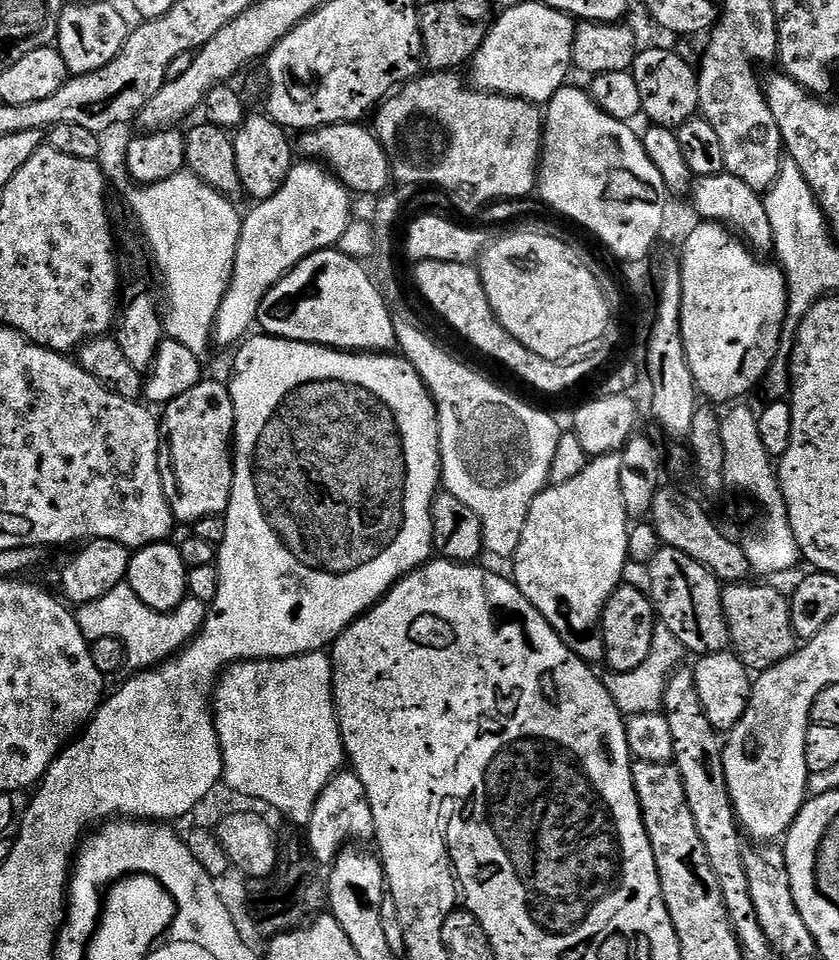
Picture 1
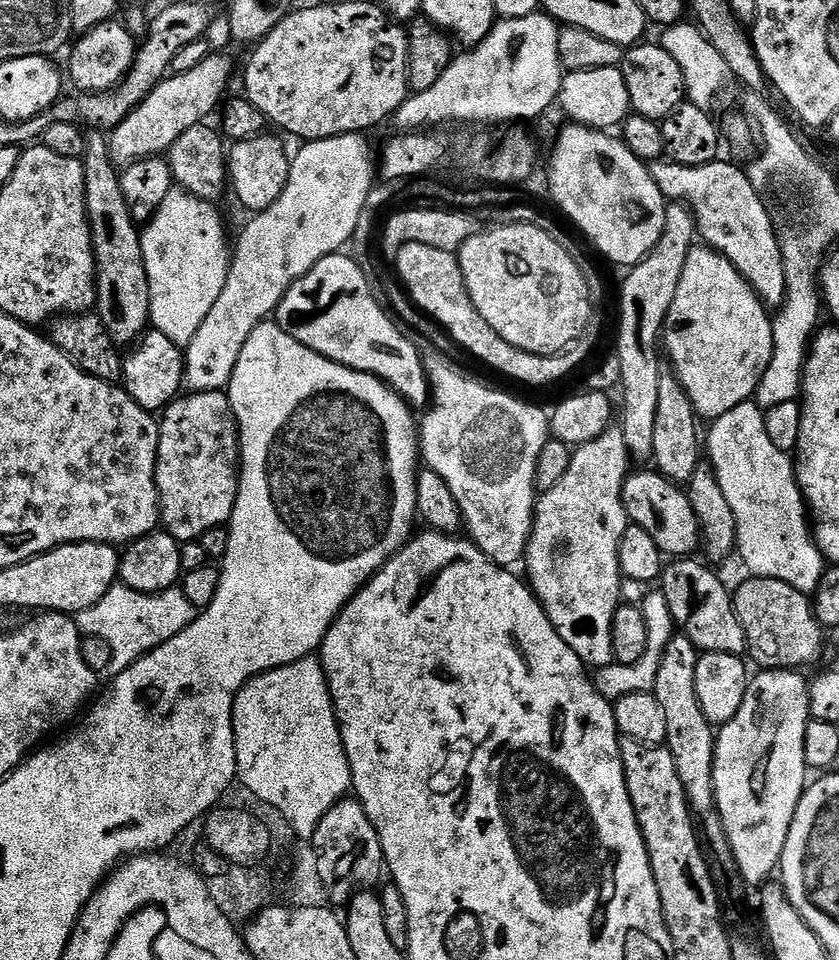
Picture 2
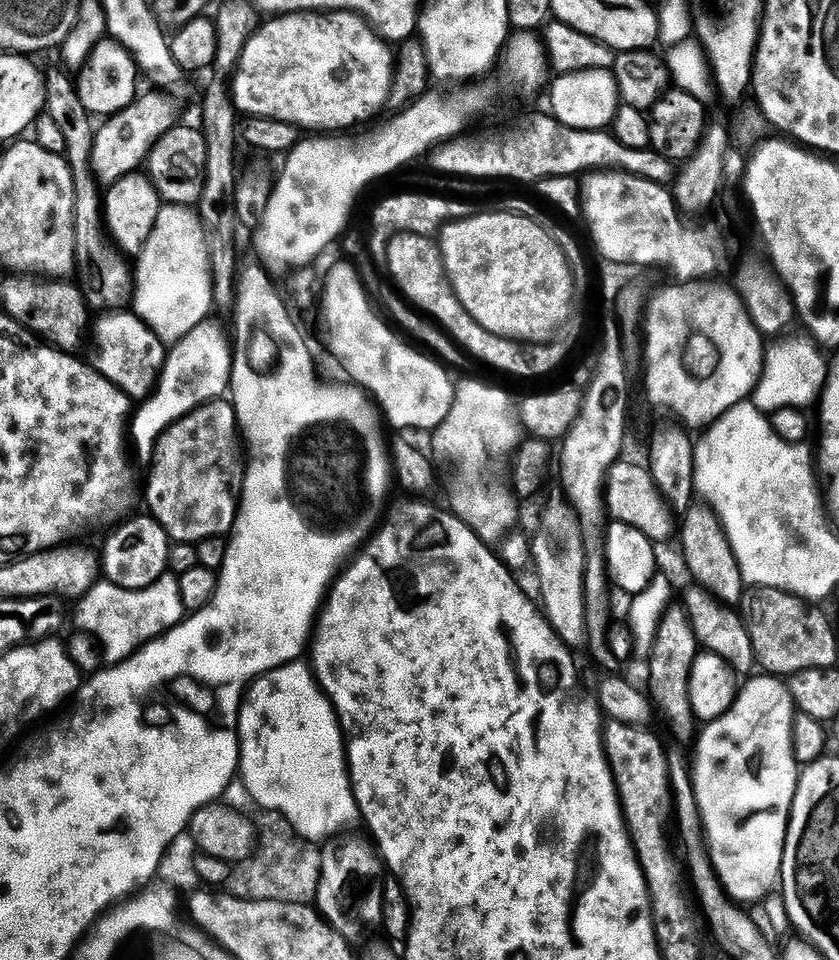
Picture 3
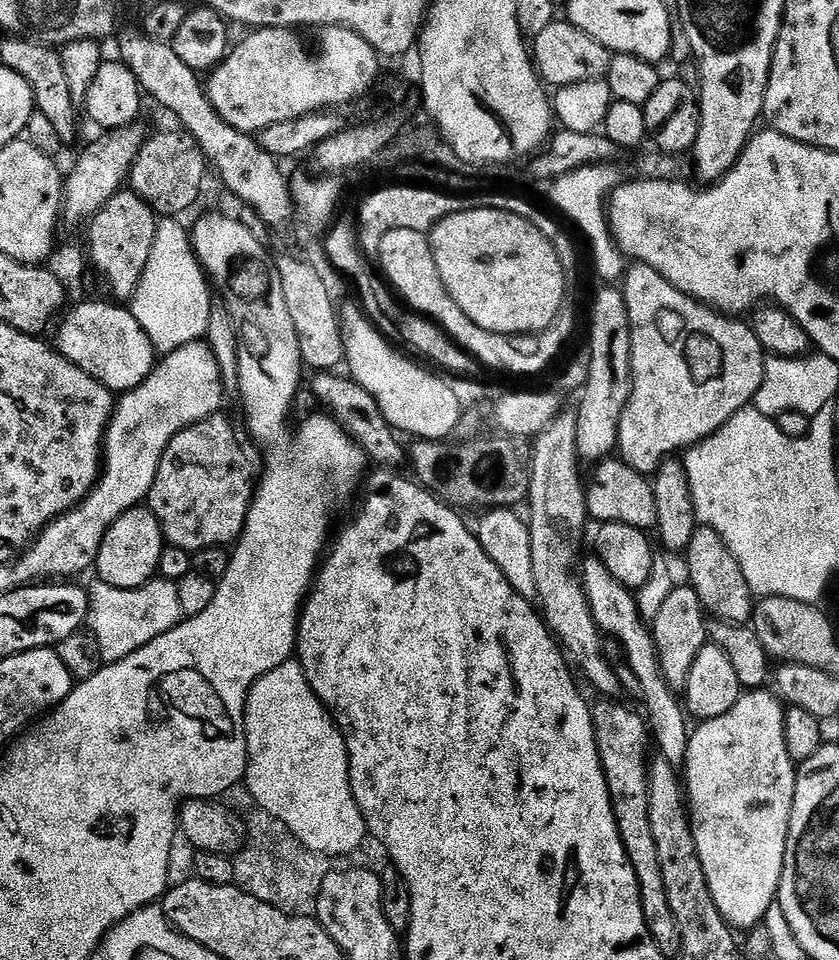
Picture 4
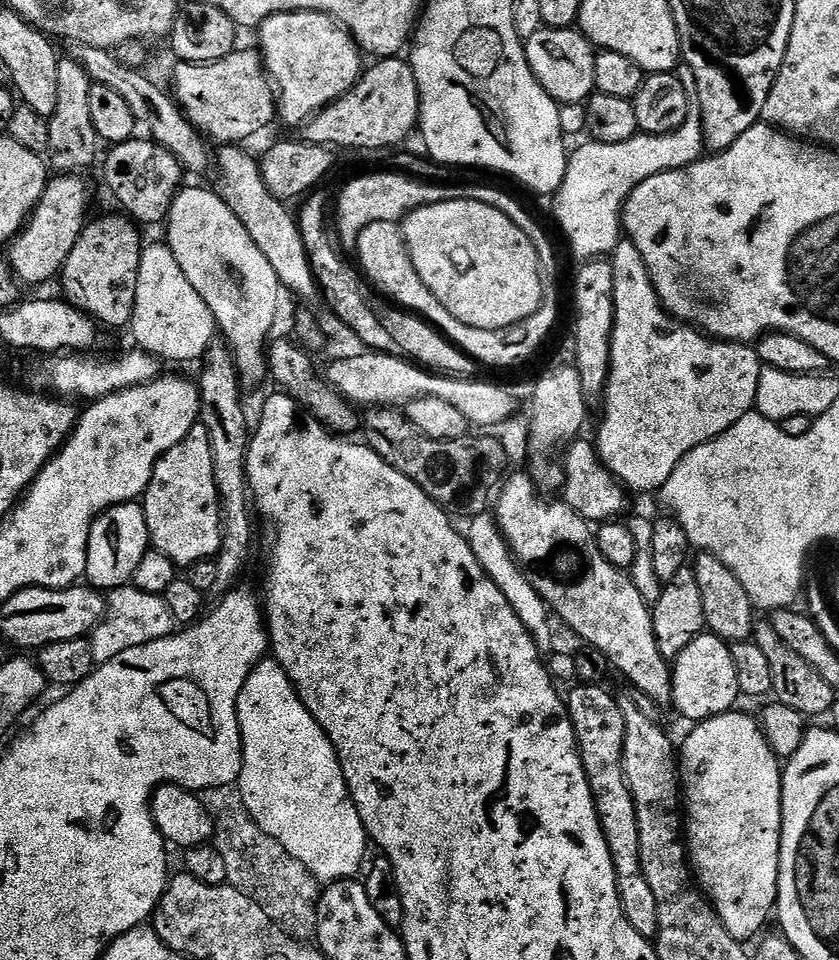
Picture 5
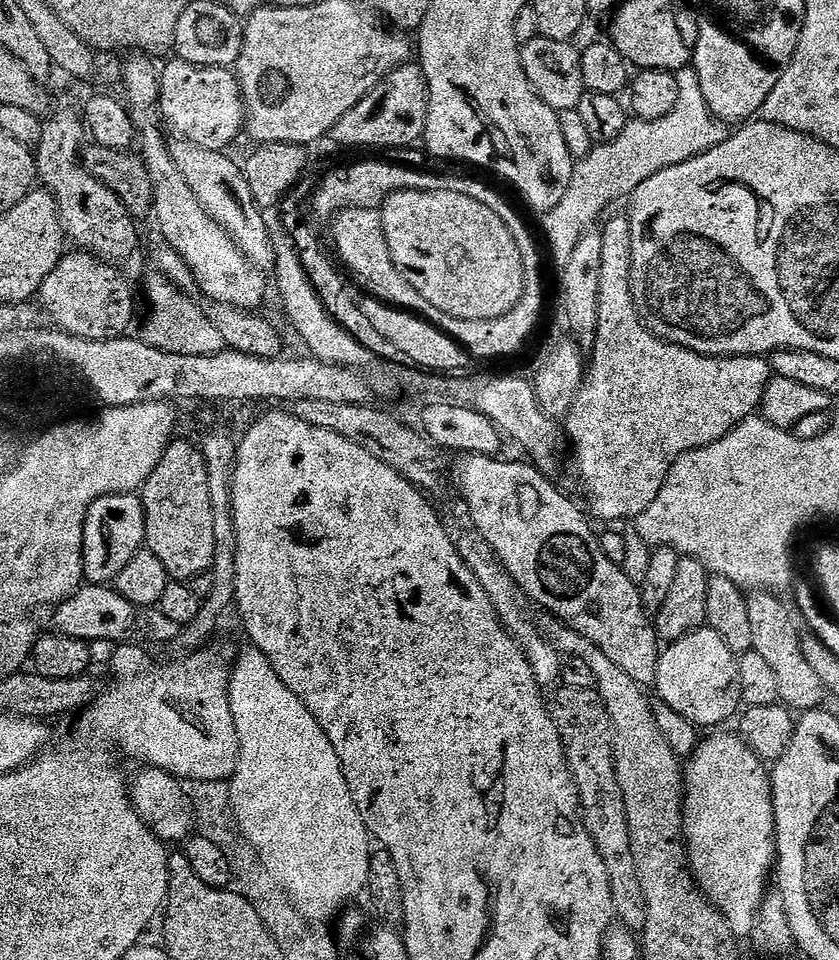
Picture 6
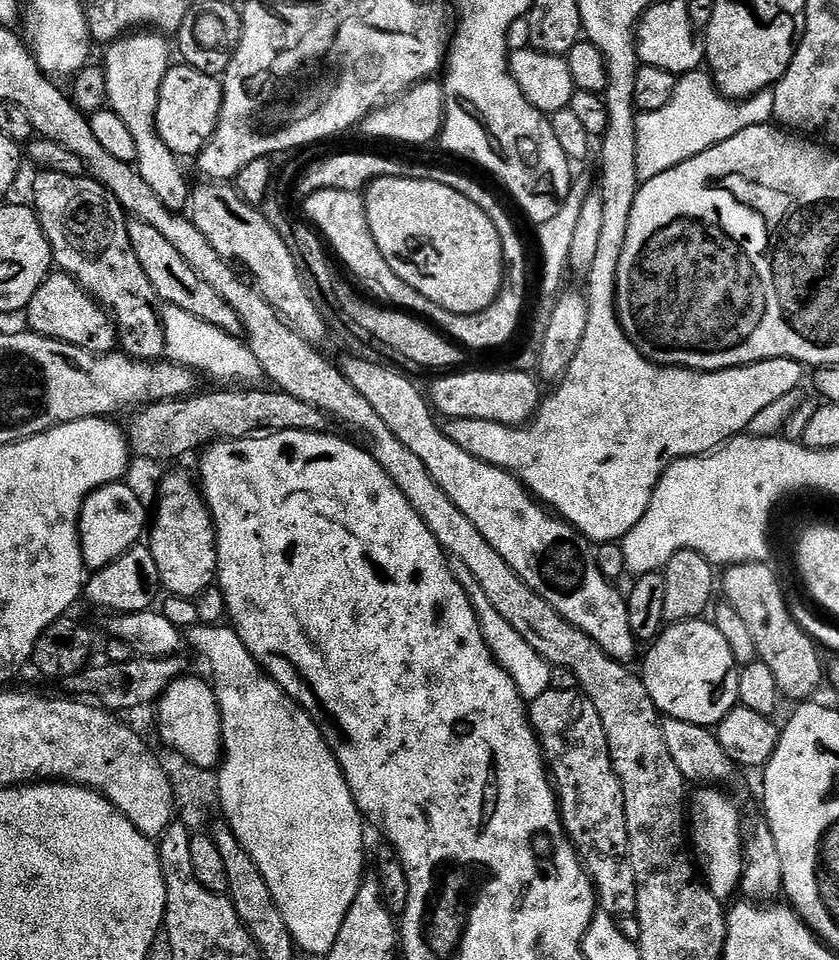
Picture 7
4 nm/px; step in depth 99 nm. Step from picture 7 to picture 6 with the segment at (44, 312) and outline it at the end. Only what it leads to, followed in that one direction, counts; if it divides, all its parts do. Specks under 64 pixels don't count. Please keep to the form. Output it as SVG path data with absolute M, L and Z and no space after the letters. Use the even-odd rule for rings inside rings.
M79 250L65 255L58 266L42 282L38 293L38 304L43 315L53 320L51 322L61 332L68 332L71 336L81 336L84 339L110 340L123 337L128 327L132 324L132 319L136 316L136 296L132 293L132 284L123 276L121 269L115 264L106 264L99 260L91 252L81 252Z

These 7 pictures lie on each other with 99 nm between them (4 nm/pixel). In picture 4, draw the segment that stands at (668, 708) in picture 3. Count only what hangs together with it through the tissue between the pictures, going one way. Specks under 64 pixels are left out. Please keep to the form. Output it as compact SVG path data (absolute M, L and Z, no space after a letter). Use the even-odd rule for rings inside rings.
M673 586L670 594L666 594L666 598L663 599L658 614L650 622L662 678L666 680L666 686L670 686L677 694L683 693L688 686L688 671L694 658L698 658L698 654L702 654L702 650L710 643L710 620L702 602L692 587L683 587Z

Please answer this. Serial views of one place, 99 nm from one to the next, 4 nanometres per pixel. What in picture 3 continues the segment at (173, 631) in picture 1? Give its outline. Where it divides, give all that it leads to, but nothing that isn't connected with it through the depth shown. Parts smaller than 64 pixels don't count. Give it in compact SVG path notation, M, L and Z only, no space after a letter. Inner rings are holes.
M165 574L158 582L142 590L97 582L85 596L75 601L74 608L75 627L100 643L100 648L104 651L104 663L108 666L128 660L138 649L145 648L151 640L164 636L186 619L180 582L171 574Z

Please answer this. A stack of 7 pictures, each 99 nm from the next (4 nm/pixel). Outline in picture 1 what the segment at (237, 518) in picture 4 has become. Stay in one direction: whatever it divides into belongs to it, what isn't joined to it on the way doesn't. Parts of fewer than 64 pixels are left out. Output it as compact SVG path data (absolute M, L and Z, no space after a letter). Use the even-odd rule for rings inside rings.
M201 379L194 390L186 390L186 394L163 405L162 412L160 466L173 517L191 526L207 516L224 516L234 482L236 415L231 387Z

